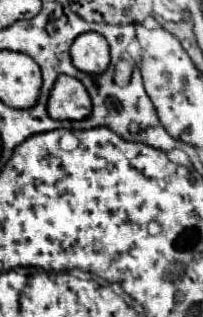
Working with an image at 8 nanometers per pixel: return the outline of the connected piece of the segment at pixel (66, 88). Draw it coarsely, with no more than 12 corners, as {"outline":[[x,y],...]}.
{"outline":[[59,76],[47,110],[55,120],[91,114],[87,88]]}

